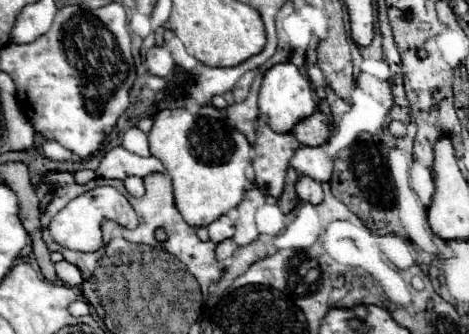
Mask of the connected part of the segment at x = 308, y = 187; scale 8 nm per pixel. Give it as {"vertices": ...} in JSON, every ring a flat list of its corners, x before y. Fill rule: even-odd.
{"vertices":[[299,177,297,181,297,195,301,201,307,201,311,205,319,205,323,201,323,189,317,181,313,181,311,177]]}

